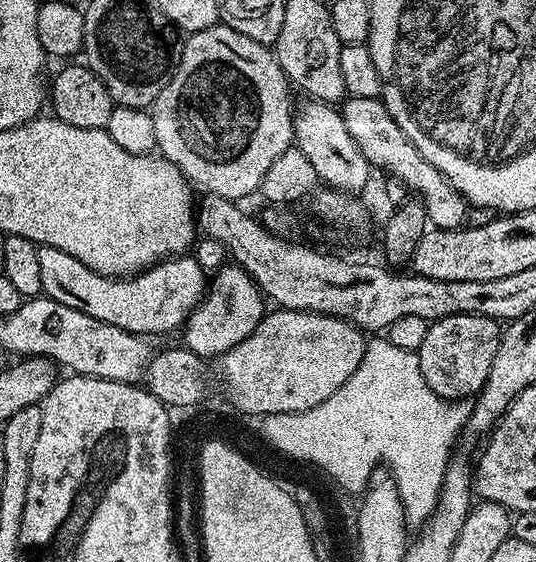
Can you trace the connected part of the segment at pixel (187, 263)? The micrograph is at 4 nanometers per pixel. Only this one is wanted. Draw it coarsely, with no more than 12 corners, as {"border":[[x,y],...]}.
{"border":[[38,248],[43,296],[145,339],[206,292],[192,255],[100,276]]}

